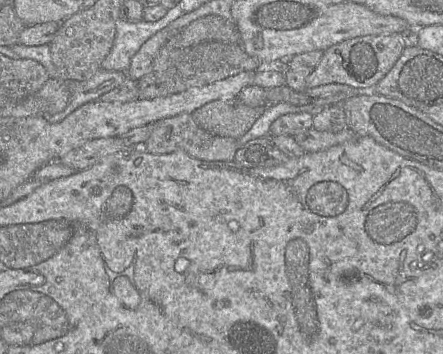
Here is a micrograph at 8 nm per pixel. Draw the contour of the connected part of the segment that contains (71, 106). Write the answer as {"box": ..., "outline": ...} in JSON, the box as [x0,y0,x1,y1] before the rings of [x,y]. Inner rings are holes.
{"box":[50,68,128,122],"outline":[[[100,68],[90,79],[85,81],[65,79],[70,92],[67,106],[61,112],[50,116],[52,122],[60,122],[78,107],[99,99],[105,93],[122,85],[128,79],[121,71]]]}

